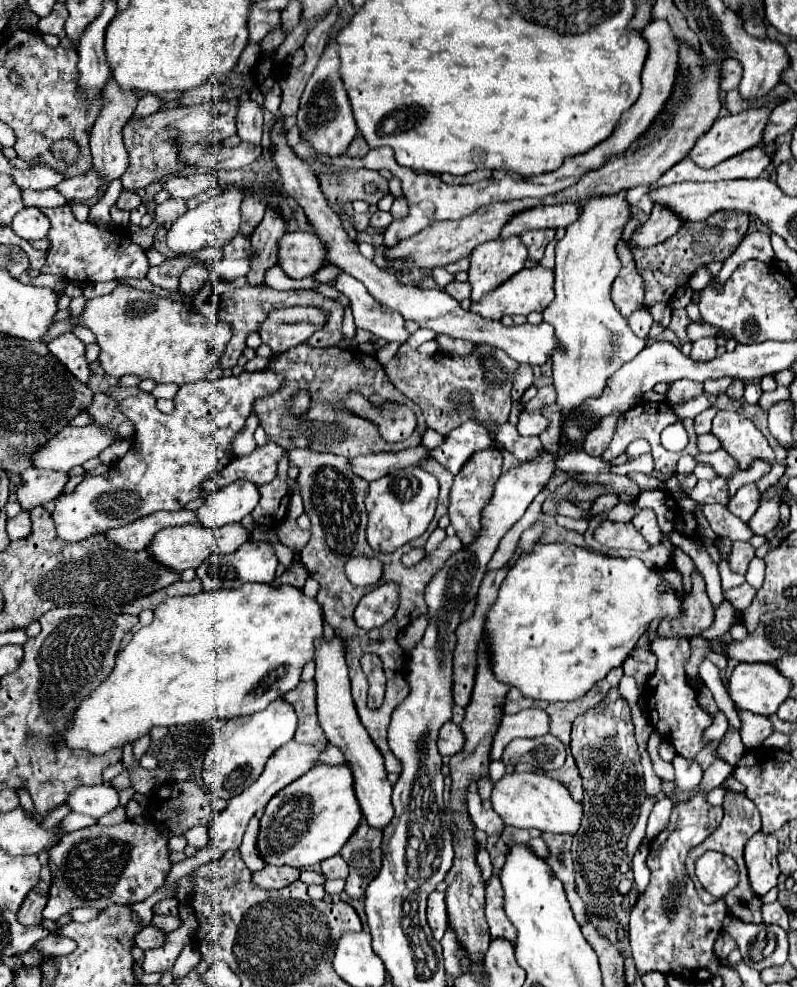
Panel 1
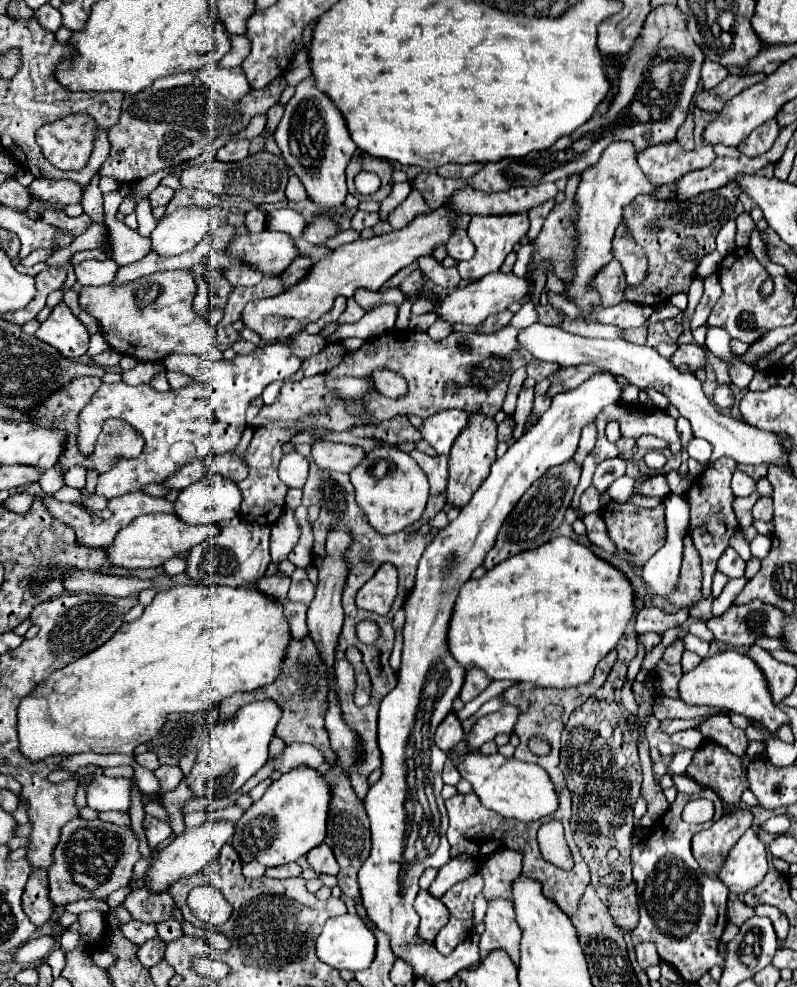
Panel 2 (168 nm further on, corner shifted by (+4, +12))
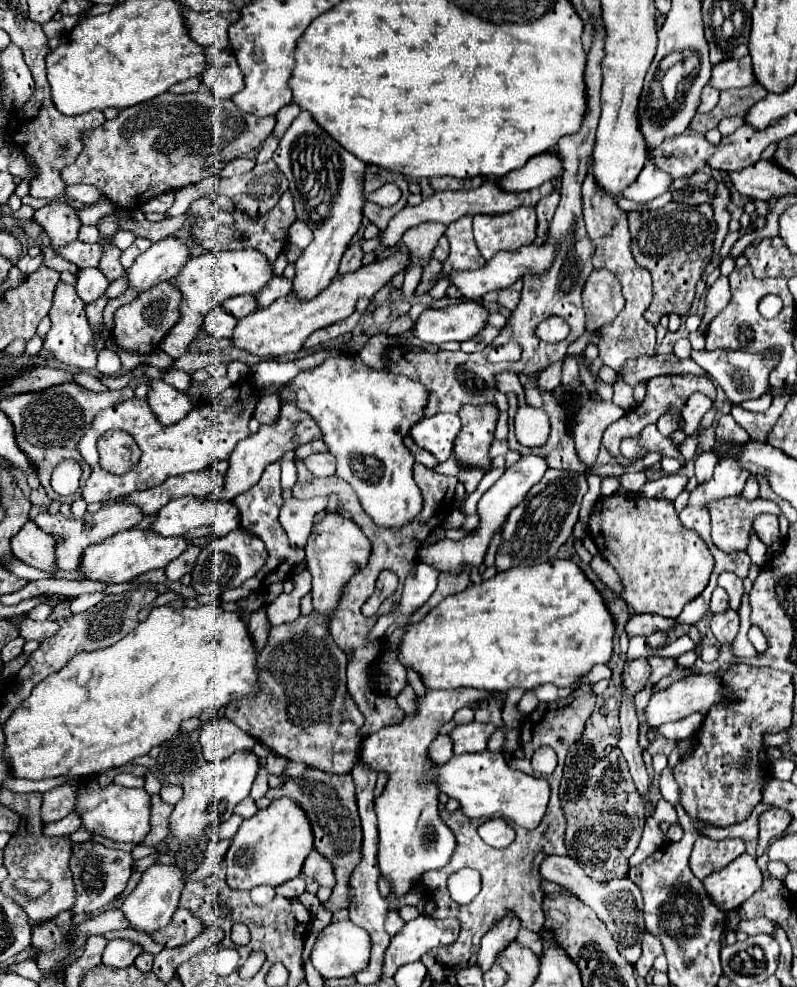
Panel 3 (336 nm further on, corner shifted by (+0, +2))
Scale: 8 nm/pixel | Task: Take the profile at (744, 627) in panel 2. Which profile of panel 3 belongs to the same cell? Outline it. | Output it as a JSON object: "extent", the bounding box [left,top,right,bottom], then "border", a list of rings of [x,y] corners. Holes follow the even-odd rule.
{"extent":[711,610,739,644],"border":[[[727,610],[725,614],[711,616],[711,632],[719,640],[719,644],[733,644],[739,632],[739,612]]]}

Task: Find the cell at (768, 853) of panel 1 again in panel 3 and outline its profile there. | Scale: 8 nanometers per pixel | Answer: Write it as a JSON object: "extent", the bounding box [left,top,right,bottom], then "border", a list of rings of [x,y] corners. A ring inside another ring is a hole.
{"extent":[703,852,763,910],"border":[[[747,852],[727,864],[723,870],[709,874],[703,880],[707,894],[721,910],[733,910],[751,898],[763,886],[763,874],[757,860]]]}

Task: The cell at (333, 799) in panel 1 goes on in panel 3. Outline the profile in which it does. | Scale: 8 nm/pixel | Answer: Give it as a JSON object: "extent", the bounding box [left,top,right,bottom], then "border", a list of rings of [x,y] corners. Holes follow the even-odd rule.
{"extent":[225,798,313,890],"border":[[[277,798],[253,818],[243,820],[237,836],[225,854],[227,882],[235,890],[251,890],[255,886],[279,886],[301,874],[305,858],[313,852],[313,828],[305,810],[293,798]]]}

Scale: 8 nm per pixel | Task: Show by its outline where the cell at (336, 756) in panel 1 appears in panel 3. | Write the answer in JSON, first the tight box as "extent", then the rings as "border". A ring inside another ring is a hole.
{"extent":[265,754,291,780],"border":[[[271,754],[271,756],[265,760],[265,768],[267,768],[267,772],[269,772],[269,774],[275,774],[275,776],[281,776],[281,778],[285,778],[285,780],[291,778],[291,776],[285,776],[285,768],[287,768],[287,764],[289,764],[289,760],[285,760],[285,758],[277,756],[277,754]]]}

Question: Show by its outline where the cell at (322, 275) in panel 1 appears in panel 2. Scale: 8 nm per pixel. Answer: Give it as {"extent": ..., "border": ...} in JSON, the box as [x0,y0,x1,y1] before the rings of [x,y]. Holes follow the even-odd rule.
{"extent":[281,258,313,288],"border":[[[295,258],[293,264],[289,264],[289,268],[281,274],[281,280],[285,280],[285,288],[297,284],[307,274],[311,264],[313,264],[313,260],[309,260],[309,258]]]}

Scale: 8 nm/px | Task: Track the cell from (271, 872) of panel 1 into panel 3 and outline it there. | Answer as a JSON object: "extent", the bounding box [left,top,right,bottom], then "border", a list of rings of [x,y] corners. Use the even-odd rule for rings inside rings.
{"extent":[275,878,305,896],"border":[[[293,878],[293,880],[277,886],[275,892],[279,896],[299,896],[299,894],[305,892],[305,880],[303,878]]]}

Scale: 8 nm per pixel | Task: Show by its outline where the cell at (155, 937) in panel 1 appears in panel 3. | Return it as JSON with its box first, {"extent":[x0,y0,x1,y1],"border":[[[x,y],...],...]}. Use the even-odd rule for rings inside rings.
{"extent":[103,938,143,968],"border":[[[115,938],[115,940],[109,940],[103,950],[103,964],[123,968],[123,966],[133,964],[141,952],[143,952],[143,948],[139,944],[135,944],[131,940]]]}

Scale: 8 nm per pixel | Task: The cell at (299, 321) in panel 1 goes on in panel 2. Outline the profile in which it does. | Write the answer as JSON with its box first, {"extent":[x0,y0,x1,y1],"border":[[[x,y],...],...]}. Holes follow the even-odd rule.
{"extent":[241,208,457,342],"border":[[[437,208],[431,214],[417,216],[409,226],[401,230],[393,230],[389,234],[375,236],[371,240],[355,240],[351,244],[343,244],[333,250],[333,256],[325,256],[323,260],[315,260],[313,268],[305,274],[305,280],[299,280],[295,286],[287,288],[279,296],[249,302],[241,314],[241,320],[247,328],[257,332],[263,340],[275,342],[287,336],[301,332],[309,322],[319,320],[325,312],[333,308],[337,296],[353,298],[357,288],[379,290],[393,274],[397,274],[403,266],[409,266],[419,256],[431,254],[437,244],[445,244],[453,232],[453,218],[457,214],[449,208]]]}

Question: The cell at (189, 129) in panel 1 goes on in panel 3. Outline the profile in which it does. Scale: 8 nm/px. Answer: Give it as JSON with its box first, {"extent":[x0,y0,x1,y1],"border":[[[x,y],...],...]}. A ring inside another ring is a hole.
{"extent":[61,92,275,210],"border":[[[169,92],[159,94],[149,102],[141,102],[133,108],[119,112],[115,120],[105,122],[103,126],[81,134],[83,150],[77,160],[61,170],[61,178],[67,184],[91,184],[97,186],[113,204],[123,210],[139,210],[149,198],[177,190],[181,186],[199,182],[211,174],[219,174],[221,168],[237,156],[245,156],[259,148],[259,144],[273,132],[275,116],[257,118],[253,114],[215,114],[205,100],[195,100],[195,94],[173,96]]]}

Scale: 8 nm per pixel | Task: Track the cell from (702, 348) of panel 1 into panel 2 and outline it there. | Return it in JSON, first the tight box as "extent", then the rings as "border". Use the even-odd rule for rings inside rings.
{"extent":[669,344,705,372],"border":[[[683,344],[677,348],[677,352],[669,358],[669,362],[679,368],[679,366],[687,366],[689,372],[697,372],[701,368],[705,368],[705,350],[695,346],[695,344]]]}

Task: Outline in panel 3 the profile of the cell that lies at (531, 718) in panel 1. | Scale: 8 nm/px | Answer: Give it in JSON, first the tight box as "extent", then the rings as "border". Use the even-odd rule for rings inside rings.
{"extent":[451,722,497,754],"border":[[[469,722],[469,724],[457,726],[451,732],[455,754],[487,750],[487,740],[495,730],[497,728],[493,724],[481,724],[481,722]]]}

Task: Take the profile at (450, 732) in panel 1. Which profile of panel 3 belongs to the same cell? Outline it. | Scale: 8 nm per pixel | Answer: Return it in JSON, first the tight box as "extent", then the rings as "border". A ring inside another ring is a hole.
{"extent":[429,734,453,766],"border":[[[449,734],[445,736],[437,736],[433,740],[433,746],[429,746],[429,756],[433,758],[433,762],[437,762],[439,766],[445,764],[451,756],[453,756],[453,740]]]}

